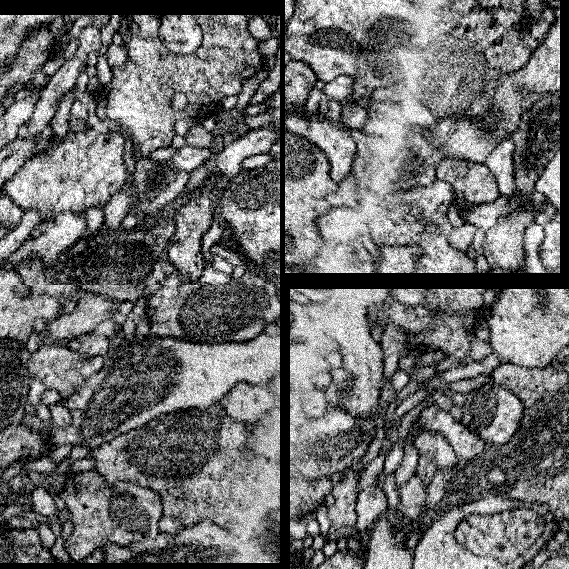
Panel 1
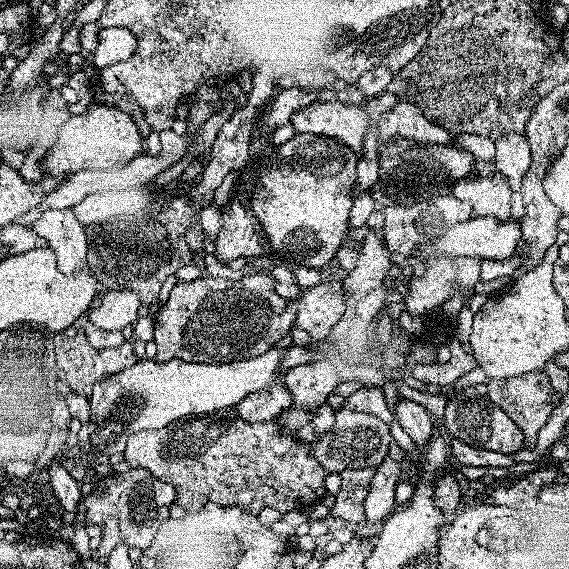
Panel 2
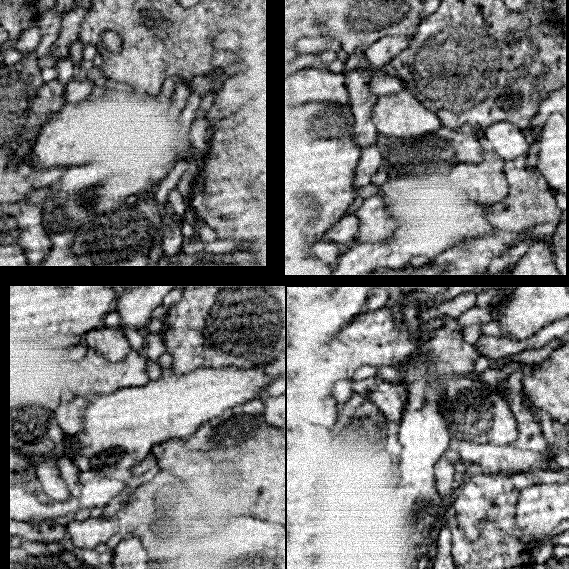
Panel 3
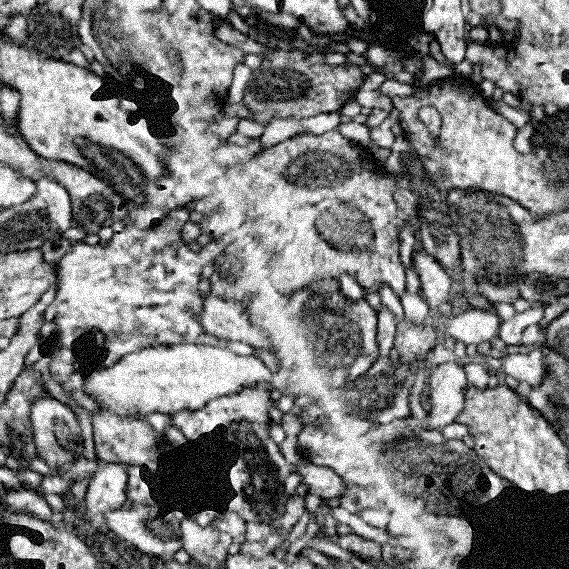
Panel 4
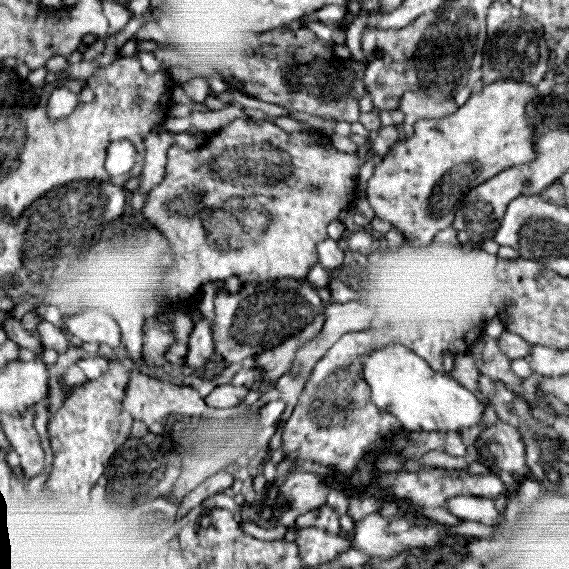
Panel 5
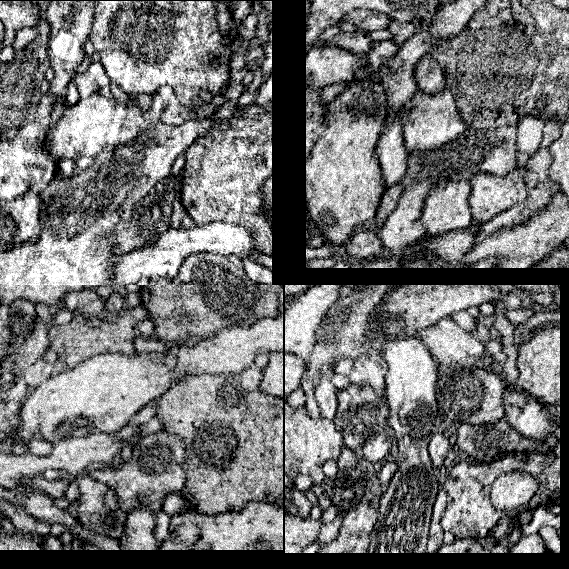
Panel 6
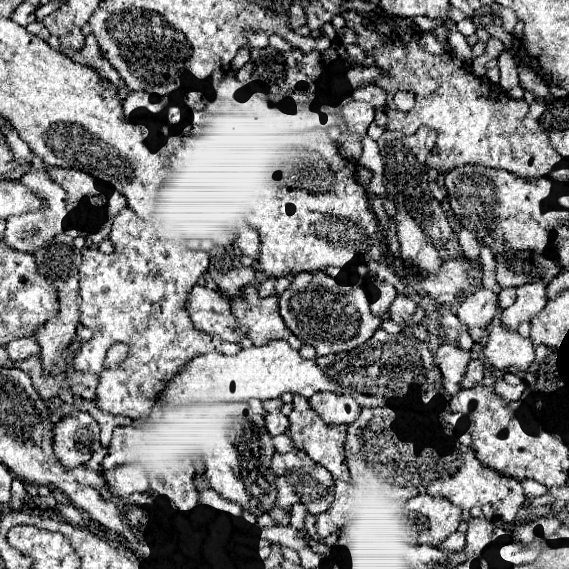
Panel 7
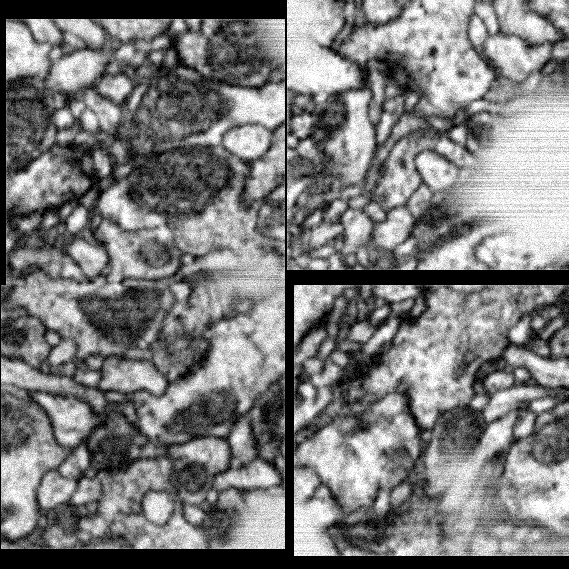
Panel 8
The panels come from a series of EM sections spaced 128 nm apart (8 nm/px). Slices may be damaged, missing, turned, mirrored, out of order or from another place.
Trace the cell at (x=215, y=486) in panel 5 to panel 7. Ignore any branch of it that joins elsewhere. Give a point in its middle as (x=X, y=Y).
(x=298, y=480)

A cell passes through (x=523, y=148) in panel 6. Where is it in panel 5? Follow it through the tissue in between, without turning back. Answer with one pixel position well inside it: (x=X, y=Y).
(x=555, y=237)

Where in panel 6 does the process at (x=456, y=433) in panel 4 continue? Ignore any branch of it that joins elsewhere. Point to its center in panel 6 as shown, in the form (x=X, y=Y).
(x=42, y=371)

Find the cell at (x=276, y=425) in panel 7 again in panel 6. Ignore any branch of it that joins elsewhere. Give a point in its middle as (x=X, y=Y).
(x=326, y=394)

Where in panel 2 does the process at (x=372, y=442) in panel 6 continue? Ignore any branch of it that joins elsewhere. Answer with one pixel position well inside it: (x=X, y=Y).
(x=379, y=504)

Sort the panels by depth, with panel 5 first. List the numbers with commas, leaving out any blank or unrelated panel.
5, 4, 7, 8, 1, 2, 3, 6

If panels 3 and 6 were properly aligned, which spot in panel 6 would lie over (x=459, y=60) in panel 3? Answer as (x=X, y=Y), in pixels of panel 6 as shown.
(x=500, y=59)

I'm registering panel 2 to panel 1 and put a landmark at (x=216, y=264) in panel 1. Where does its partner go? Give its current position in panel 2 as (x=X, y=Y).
(x=223, y=262)

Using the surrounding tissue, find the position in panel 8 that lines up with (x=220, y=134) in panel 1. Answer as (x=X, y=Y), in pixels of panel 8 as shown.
(x=518, y=378)

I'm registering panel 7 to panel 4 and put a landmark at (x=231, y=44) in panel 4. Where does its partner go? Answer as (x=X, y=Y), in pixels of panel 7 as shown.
(x=228, y=28)

